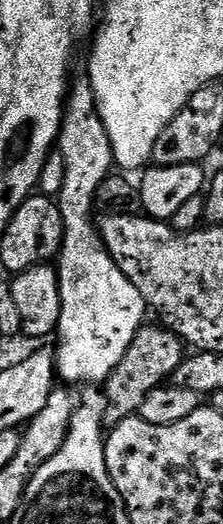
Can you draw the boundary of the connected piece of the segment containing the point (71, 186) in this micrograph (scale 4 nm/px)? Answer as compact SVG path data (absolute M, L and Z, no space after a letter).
M74 75L65 94L65 110L61 113L61 133L57 136L56 151L63 154L63 163L67 166L67 178L63 178L63 190L56 197L61 207L61 217L65 223L65 237L59 253L59 275L61 278L61 313L55 333L55 372L58 377L69 384L104 385L109 375L123 362L123 354L131 346L135 334L146 323L147 305L143 294L131 286L131 282L115 266L105 249L105 243L97 232L95 223L95 205L99 186L114 171L111 138L107 138L107 130L103 126L103 118L99 118L95 106L95 90L91 90L88 75Z

